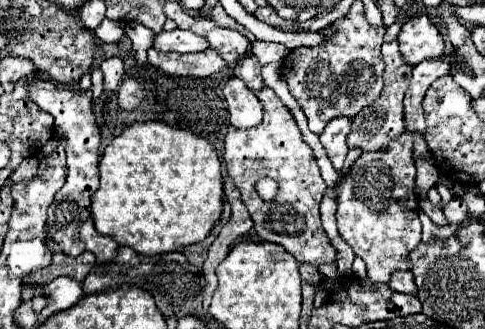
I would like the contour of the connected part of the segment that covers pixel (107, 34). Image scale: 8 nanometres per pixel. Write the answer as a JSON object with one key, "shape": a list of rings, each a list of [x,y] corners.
{"shape":[[[105,18],[105,20],[93,30],[93,34],[95,34],[97,40],[101,40],[101,42],[117,42],[117,40],[125,34],[125,22]]]}

